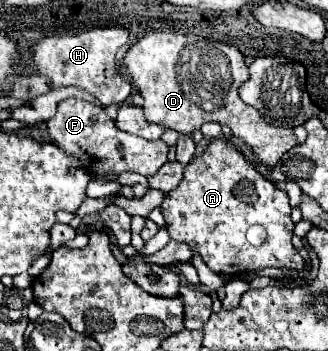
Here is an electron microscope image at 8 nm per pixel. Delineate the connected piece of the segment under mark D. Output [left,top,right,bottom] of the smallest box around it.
[122,32,298,166]

